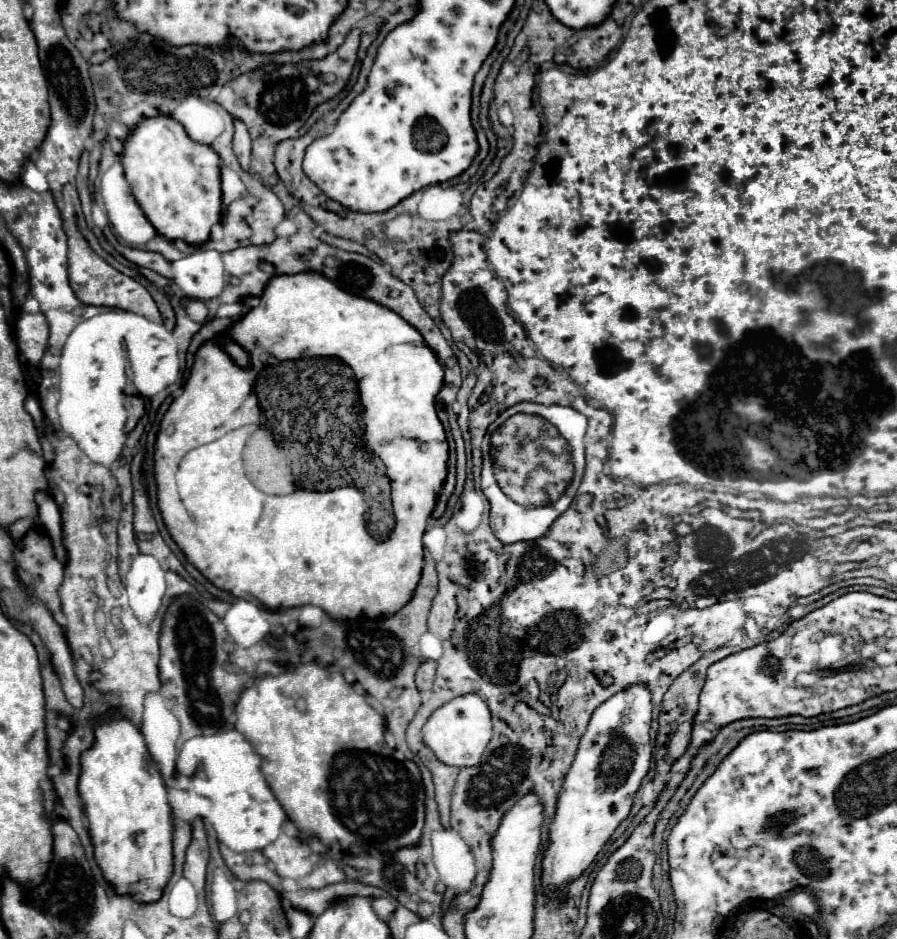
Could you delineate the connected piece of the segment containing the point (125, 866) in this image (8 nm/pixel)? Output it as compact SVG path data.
M110 718L94 730L94 746L82 754L82 772L78 780L80 798L90 824L96 862L104 878L122 896L130 896L138 904L152 904L162 898L162 892L174 872L172 866L172 812L166 796L166 786L144 744L142 732L126 718Z

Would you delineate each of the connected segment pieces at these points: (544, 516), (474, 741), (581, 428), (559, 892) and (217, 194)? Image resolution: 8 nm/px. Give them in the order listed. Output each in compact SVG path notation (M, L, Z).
M482 474L482 492L486 494L486 498L490 500L490 524L494 530L494 536L504 542L504 544L514 544L514 542L534 542L542 536L548 534L550 526L554 524L554 520L558 516L562 516L570 504L574 502L574 498L570 494L562 494L556 502L542 506L542 508L524 508L516 502L512 502L498 486L498 482L494 480L494 474Z
M476 694L458 696L430 716L430 720L424 724L422 734L424 734L424 744L428 744L428 748L436 752L438 760L444 760L444 764L456 768L476 766L492 736L492 716L484 700L480 700Z
M520 402L520 404L516 404L516 406L512 406L512 408L508 408L508 410L504 410L498 418L512 418L514 414L520 414L520 412L524 412L524 414L532 414L532 416L540 416L540 418L544 418L544 420L548 420L550 424L554 424L556 428L558 428L558 432L568 440L568 444L572 446L572 458L574 458L574 468L576 468L576 472L574 472L574 478L572 478L572 482L570 482L570 486L566 488L566 492L574 492L574 496L576 496L576 490L578 490L578 486L580 486L580 482L582 482L582 476L584 476L584 466L586 466L586 458L584 458L584 444L582 444L582 438L584 438L584 432L586 432L586 416L582 416L580 412L576 412L574 408L568 408L568 406L542 406L542 404L530 404L530 402Z
M642 684L628 686L594 710L548 826L548 848L542 858L542 890L548 900L566 902L566 886L584 874L618 824L630 814L634 794L650 768L650 720L650 692Z
M168 116L144 118L142 124L128 136L122 164L126 172L126 180L132 188L132 194L140 208L144 210L150 224L156 232L168 240L184 240L192 246L202 246L210 238L210 230L220 222L222 216L222 190L220 190L220 156L204 144L192 142L186 134L184 126Z

